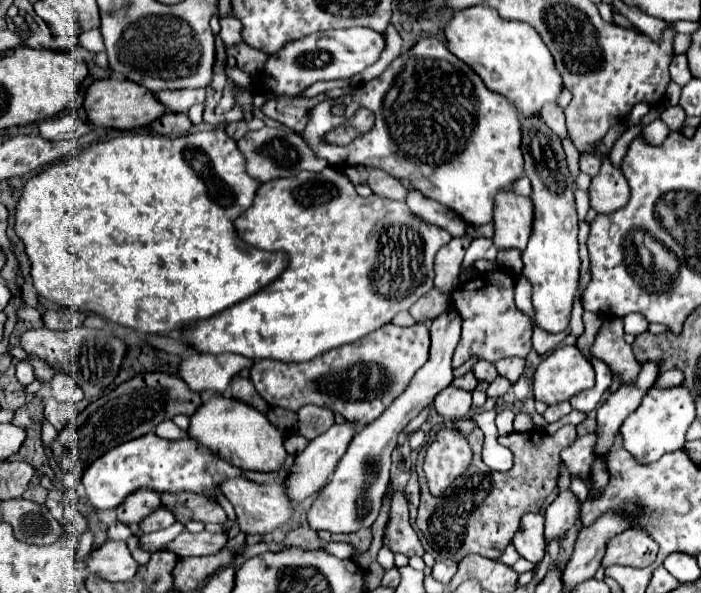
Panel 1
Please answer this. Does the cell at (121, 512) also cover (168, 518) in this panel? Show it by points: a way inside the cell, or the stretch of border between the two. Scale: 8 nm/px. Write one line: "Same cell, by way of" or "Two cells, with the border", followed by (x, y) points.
Two cells, with the border (139, 524), (139, 522), (142, 522), (146, 517), (151, 516), (151, 514), (154, 513), (154, 511), (156, 511), (158, 507), (161, 506)

